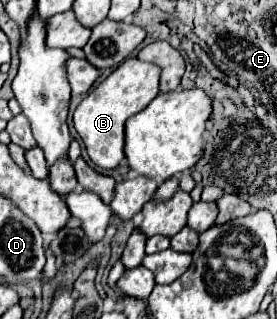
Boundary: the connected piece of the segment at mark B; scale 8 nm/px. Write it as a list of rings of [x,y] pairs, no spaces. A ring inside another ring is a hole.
[[[126,59],[112,71],[96,89],[92,89],[74,111],[74,127],[84,141],[88,157],[102,169],[116,169],[124,159],[124,123],[128,117],[140,113],[158,95],[160,67],[140,59]]]

